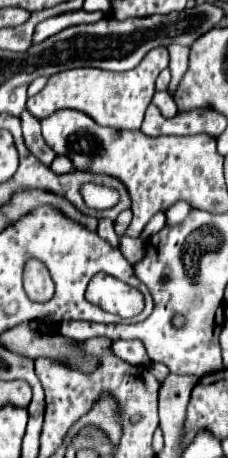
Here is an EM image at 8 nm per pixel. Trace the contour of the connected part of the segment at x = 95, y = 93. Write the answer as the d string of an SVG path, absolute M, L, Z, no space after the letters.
M154 48L142 58L142 62L134 70L124 72L110 72L98 70L98 68L64 70L60 74L50 76L48 84L38 94L28 98L26 108L38 120L54 114L56 110L70 108L70 110L88 114L100 126L110 126L118 130L134 130L134 128L140 128L144 112L156 91L156 78L160 70L164 70L166 66L168 66L166 48Z

